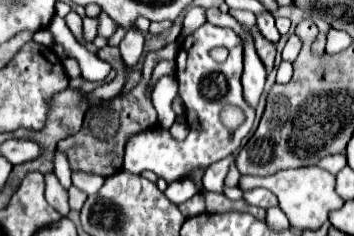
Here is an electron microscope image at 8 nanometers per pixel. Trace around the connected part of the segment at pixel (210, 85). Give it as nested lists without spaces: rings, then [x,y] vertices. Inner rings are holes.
[[[210,22],[200,26],[190,38],[186,38],[184,48],[180,48],[176,56],[176,80],[178,80],[178,96],[184,102],[186,110],[186,124],[190,128],[190,134],[184,142],[172,142],[166,144],[166,152],[154,152],[154,138],[152,130],[146,130],[142,134],[134,134],[126,144],[126,156],[124,156],[124,170],[130,170],[134,174],[140,174],[144,170],[156,172],[166,182],[174,182],[180,178],[186,178],[196,168],[206,168],[212,162],[218,162],[230,154],[234,154],[242,138],[250,132],[254,122],[254,110],[248,106],[248,102],[242,96],[242,40],[230,32],[230,28],[220,28]],[[214,46],[226,46],[228,48],[228,60],[224,64],[218,64],[210,58],[210,48]],[[224,104],[236,104],[246,112],[246,122],[234,130],[228,132],[224,124],[220,122],[220,110]]]

